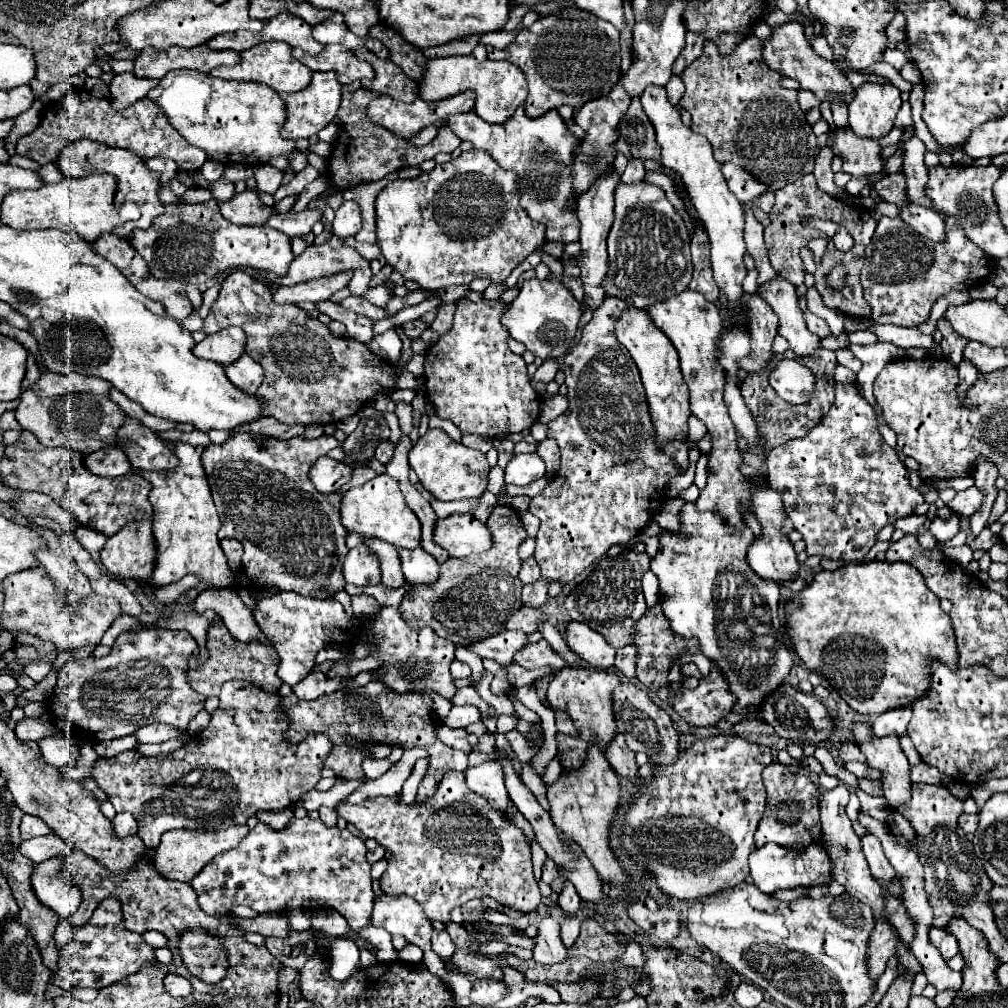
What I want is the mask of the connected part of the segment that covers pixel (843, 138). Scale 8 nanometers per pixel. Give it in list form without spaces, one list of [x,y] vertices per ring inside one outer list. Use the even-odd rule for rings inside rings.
[[[838,129],[834,135],[834,153],[842,157],[842,171],[852,177],[868,177],[870,187],[878,183],[884,173],[882,147],[874,139],[858,139],[850,129]]]

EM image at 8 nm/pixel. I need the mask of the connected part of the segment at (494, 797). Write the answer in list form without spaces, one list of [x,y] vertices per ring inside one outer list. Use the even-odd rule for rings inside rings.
[[[484,763],[478,767],[470,767],[466,771],[466,783],[470,791],[484,797],[494,809],[502,811],[508,817],[508,807],[512,805],[508,797],[508,789],[504,783],[504,769],[498,763]]]

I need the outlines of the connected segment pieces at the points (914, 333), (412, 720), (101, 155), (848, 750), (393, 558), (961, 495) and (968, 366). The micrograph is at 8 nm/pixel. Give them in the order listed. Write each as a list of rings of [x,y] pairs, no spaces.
[[[872,325],[870,327],[880,341],[888,341],[894,345],[924,345],[930,353],[942,355],[942,349],[934,345],[932,335],[920,333],[916,327],[894,327],[894,325]]]
[[[370,681],[366,687],[322,695],[314,701],[302,701],[296,695],[290,695],[282,699],[282,703],[286,703],[286,709],[290,711],[290,719],[292,719],[290,735],[286,735],[290,743],[300,743],[310,733],[326,735],[332,741],[332,751],[324,759],[322,769],[332,769],[336,777],[340,779],[362,779],[364,777],[362,761],[372,759],[370,751],[352,749],[346,745],[346,739],[356,739],[362,743],[366,741],[382,743],[382,745],[386,743],[388,747],[400,747],[404,751],[412,747],[426,749],[430,753],[430,765],[418,787],[416,803],[424,803],[436,793],[438,783],[446,771],[466,771],[468,769],[468,755],[448,747],[436,737],[436,727],[442,725],[442,721],[434,715],[432,699],[428,697],[420,697],[414,693],[396,693],[378,681]]]
[[[78,139],[72,141],[58,157],[58,165],[60,171],[64,173],[64,177],[80,177],[82,173],[110,173],[116,179],[116,193],[114,193],[114,205],[120,207],[124,201],[134,201],[140,207],[140,219],[138,221],[128,221],[120,227],[116,227],[112,233],[116,233],[118,237],[128,237],[132,233],[132,229],[146,229],[150,227],[150,223],[162,215],[164,207],[158,199],[158,189],[160,189],[160,179],[158,173],[148,169],[144,159],[138,157],[134,151],[126,151],[126,149],[116,149],[116,147],[108,147],[104,143],[92,141],[92,139]]]
[[[844,741],[840,745],[840,759],[844,763],[848,763],[848,761],[864,761],[864,755],[862,755],[862,751],[858,749],[858,745],[854,741]]]
[[[370,539],[368,545],[372,551],[378,551],[378,559],[382,559],[382,583],[390,589],[398,589],[406,585],[402,567],[400,567],[400,555],[390,547],[388,543],[378,543],[378,539]]]
[[[970,487],[966,491],[958,491],[956,497],[946,503],[946,507],[954,513],[954,515],[960,515],[960,517],[972,517],[978,507],[982,505],[982,499],[984,499],[984,493],[978,491],[976,487]]]
[[[964,359],[964,361],[960,361],[960,365],[958,365],[958,371],[960,371],[960,383],[958,383],[958,391],[962,393],[962,391],[966,391],[966,389],[970,389],[972,385],[974,385],[974,381],[978,379],[978,367],[970,361],[970,359]]]

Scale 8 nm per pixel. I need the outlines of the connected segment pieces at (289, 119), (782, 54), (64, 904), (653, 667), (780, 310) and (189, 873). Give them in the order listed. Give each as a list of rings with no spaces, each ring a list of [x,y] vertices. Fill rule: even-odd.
[[[334,71],[313,72],[312,81],[306,89],[296,93],[282,93],[280,95],[286,103],[286,121],[282,127],[282,137],[286,139],[300,139],[300,137],[312,137],[320,129],[324,129],[336,115],[342,99],[342,85],[338,85],[338,79]]]
[[[792,21],[792,23],[784,23],[780,27],[772,27],[772,37],[768,41],[764,41],[764,59],[766,59],[770,69],[778,71],[784,77],[796,79],[800,83],[800,89],[812,91],[820,101],[824,101],[826,97],[832,101],[834,97],[840,95],[844,103],[850,103],[852,97],[854,97],[856,89],[842,75],[842,71],[832,61],[814,53],[814,49],[810,47],[810,43],[804,35],[802,23]]]
[[[50,859],[46,863],[36,865],[32,873],[32,887],[36,897],[50,907],[60,919],[74,915],[80,907],[82,893],[78,887],[70,885],[60,877],[64,867],[64,859]]]
[[[660,603],[648,609],[640,619],[634,631],[634,645],[640,649],[636,679],[652,691],[670,685],[666,667],[670,667],[670,655],[682,651],[682,639],[670,635],[670,627],[666,627],[666,621],[662,619]]]
[[[776,277],[774,283],[766,283],[766,287],[762,287],[762,291],[758,293],[762,295],[762,299],[766,299],[766,303],[780,319],[778,335],[782,335],[790,343],[790,349],[798,357],[812,355],[816,349],[820,349],[820,337],[808,331],[804,313],[798,305],[796,287],[792,283]]]
[[[234,825],[224,831],[198,831],[198,829],[174,829],[162,835],[162,843],[154,849],[154,869],[174,881],[192,881],[218,853],[234,849],[248,835],[246,825]]]

